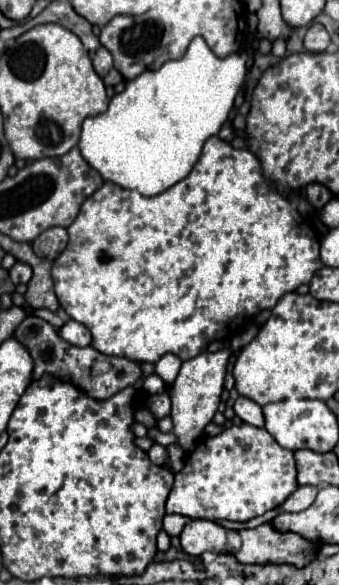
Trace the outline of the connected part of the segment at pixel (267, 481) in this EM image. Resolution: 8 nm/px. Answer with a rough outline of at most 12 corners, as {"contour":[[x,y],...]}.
{"contour":[[243,425],[185,457],[167,513],[249,521],[295,485],[293,451]]}

